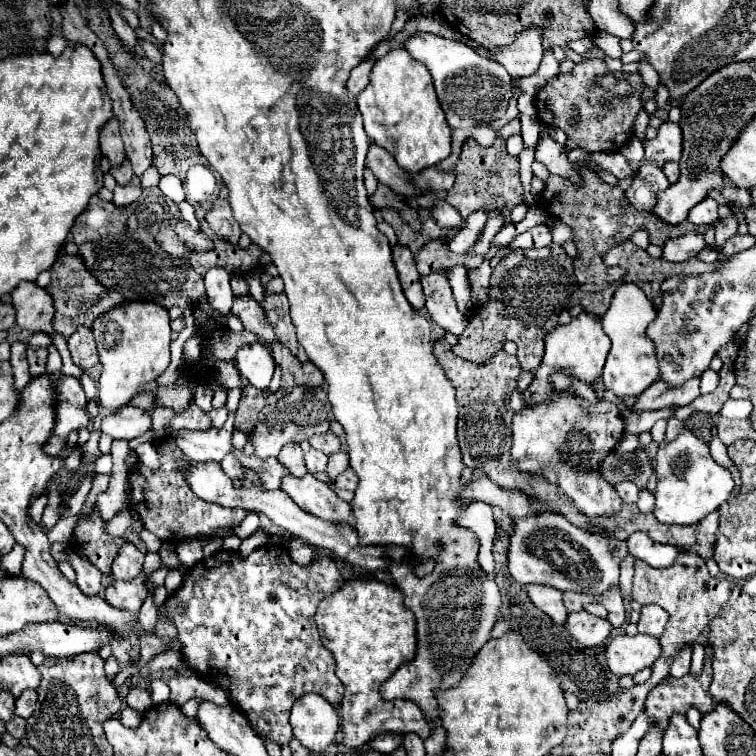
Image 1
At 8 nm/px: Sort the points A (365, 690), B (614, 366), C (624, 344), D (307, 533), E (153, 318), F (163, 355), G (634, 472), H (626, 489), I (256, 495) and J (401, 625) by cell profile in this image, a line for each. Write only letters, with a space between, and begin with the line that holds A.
A J
B C
D I
E F
G
H

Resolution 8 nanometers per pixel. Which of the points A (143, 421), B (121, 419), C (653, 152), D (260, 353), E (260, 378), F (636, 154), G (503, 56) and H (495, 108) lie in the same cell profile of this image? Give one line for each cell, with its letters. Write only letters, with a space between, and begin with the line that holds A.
A B
C
D E
F
G
H

